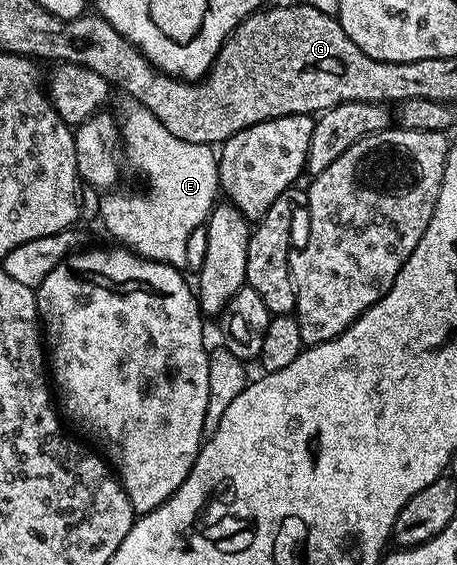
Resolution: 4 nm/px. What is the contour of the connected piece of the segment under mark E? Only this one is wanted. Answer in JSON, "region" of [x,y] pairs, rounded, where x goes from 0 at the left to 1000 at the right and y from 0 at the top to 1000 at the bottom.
{"region":[[[280,182],[280,191],[265,202],[265,276],[287,297],[298,297],[322,324],[315,340],[260,340],[243,336],[217,361],[217,382],[225,396],[254,418],[267,437],[313,453],[319,460],[341,460],[354,467],[376,467],[398,476],[409,465],[405,457],[405,428],[414,428],[414,414],[422,407],[446,402],[464,368],[481,345],[479,287],[475,269],[464,257],[405,251],[405,244],[387,244],[387,237],[370,237],[352,216],[326,195],[306,184]]]}

